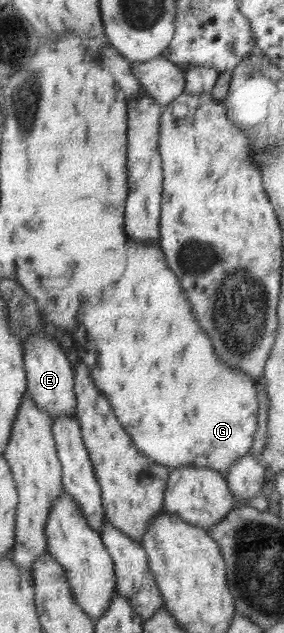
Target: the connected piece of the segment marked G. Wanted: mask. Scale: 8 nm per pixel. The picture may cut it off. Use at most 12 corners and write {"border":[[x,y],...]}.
{"border":[[159,243],[87,302],[93,383],[150,460],[227,472],[258,381],[215,356]]}

